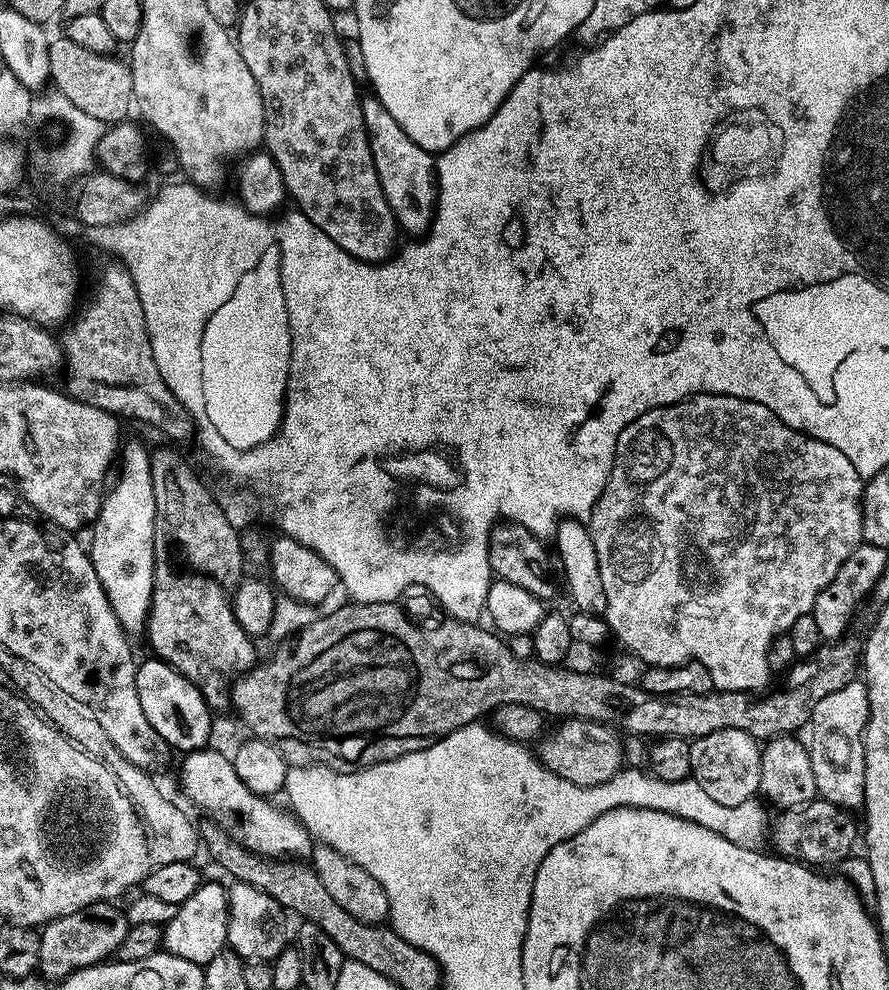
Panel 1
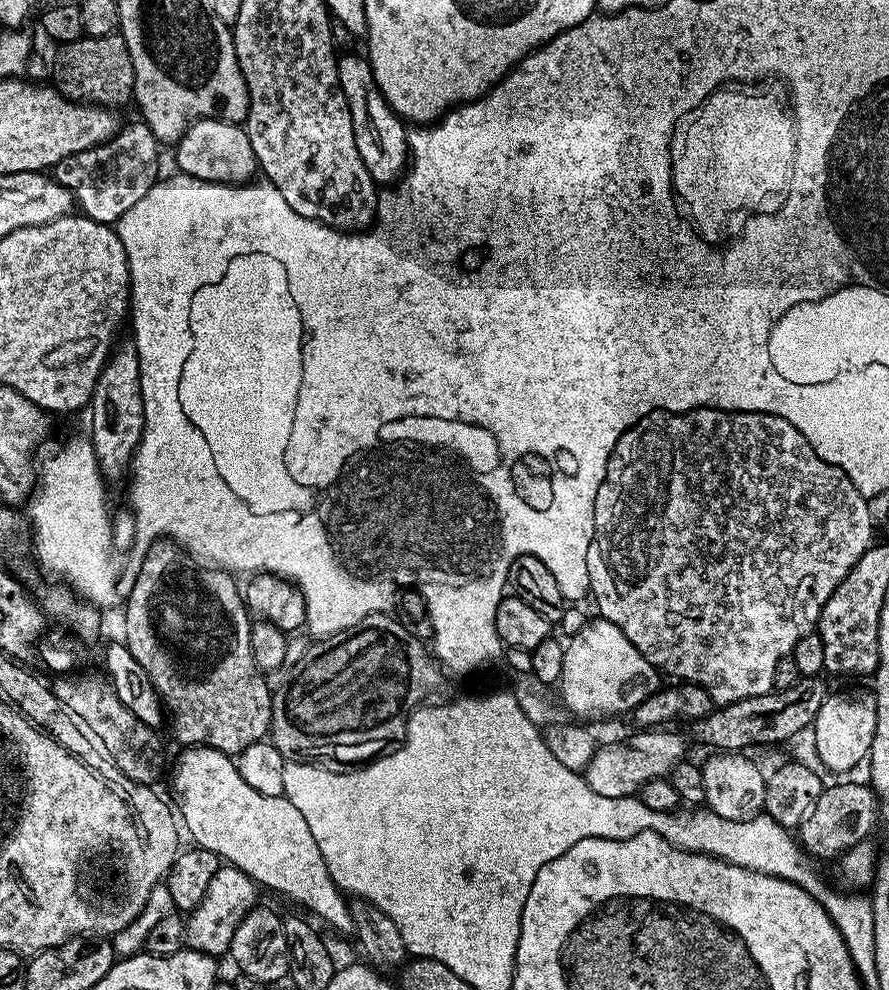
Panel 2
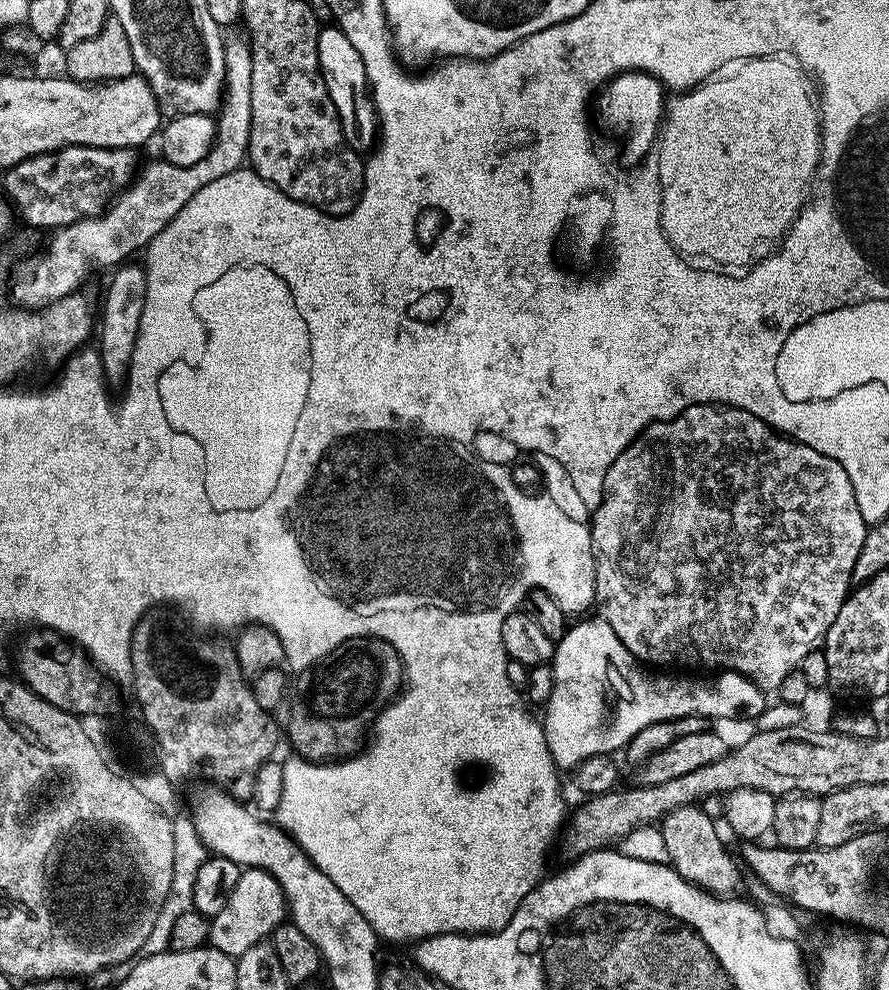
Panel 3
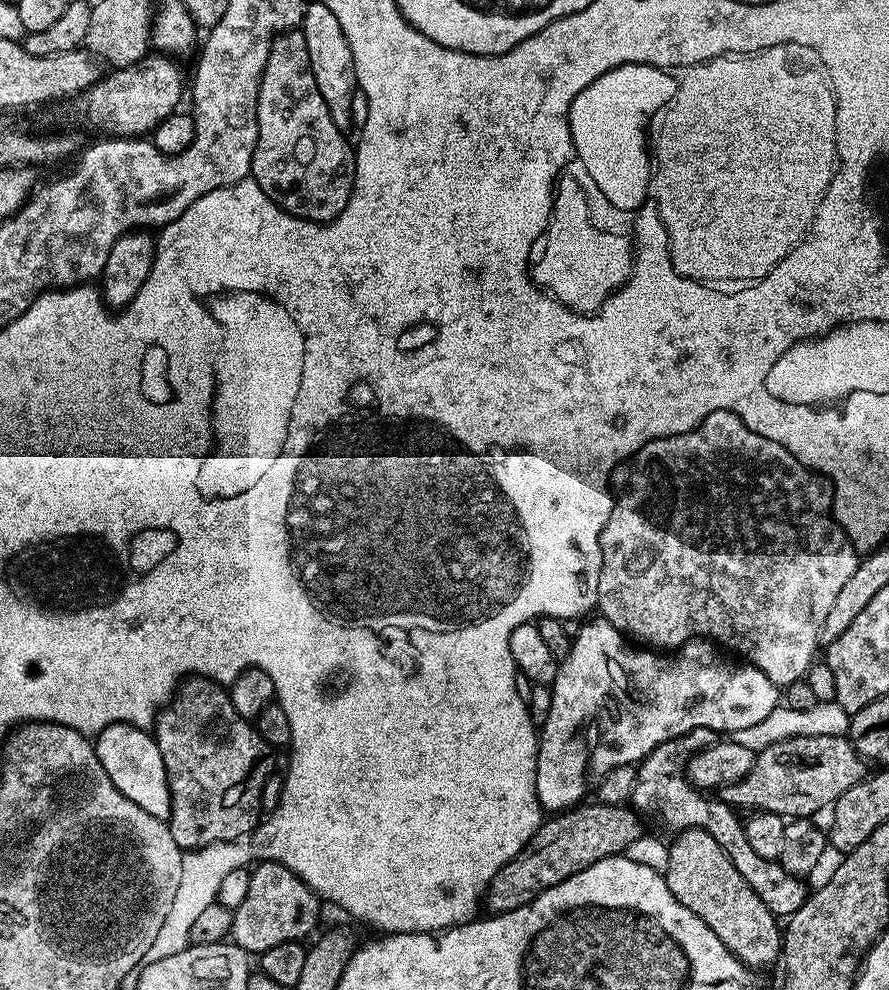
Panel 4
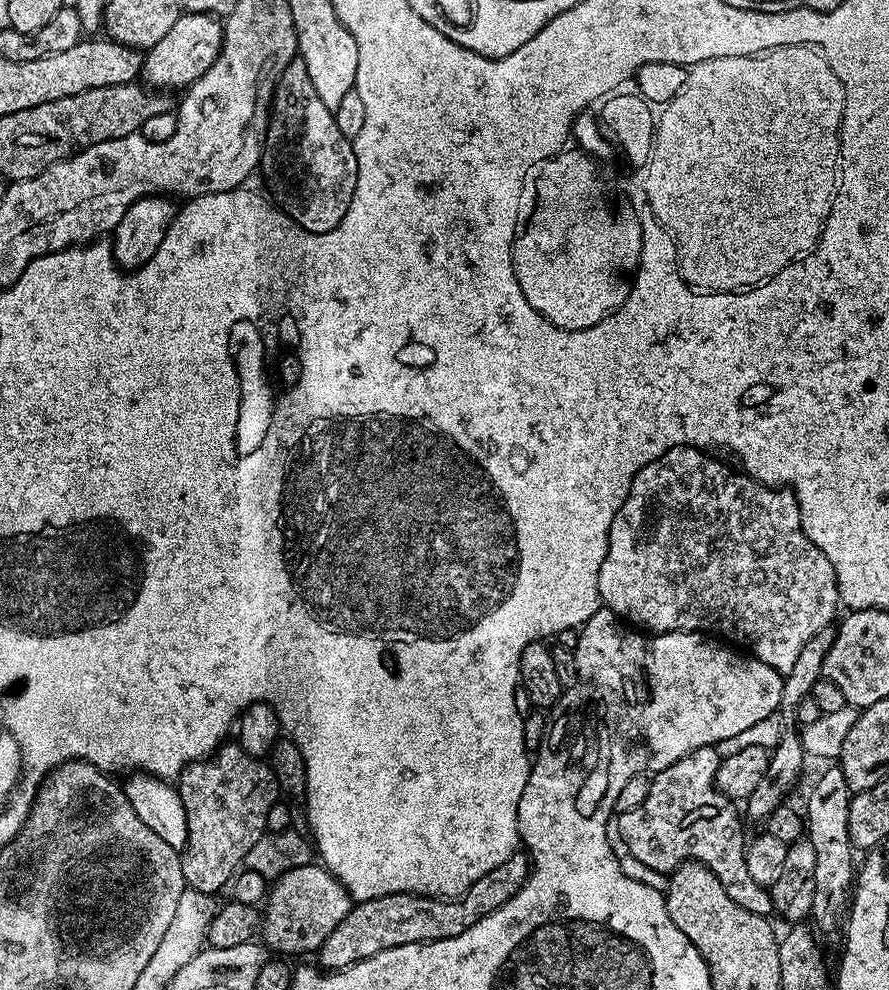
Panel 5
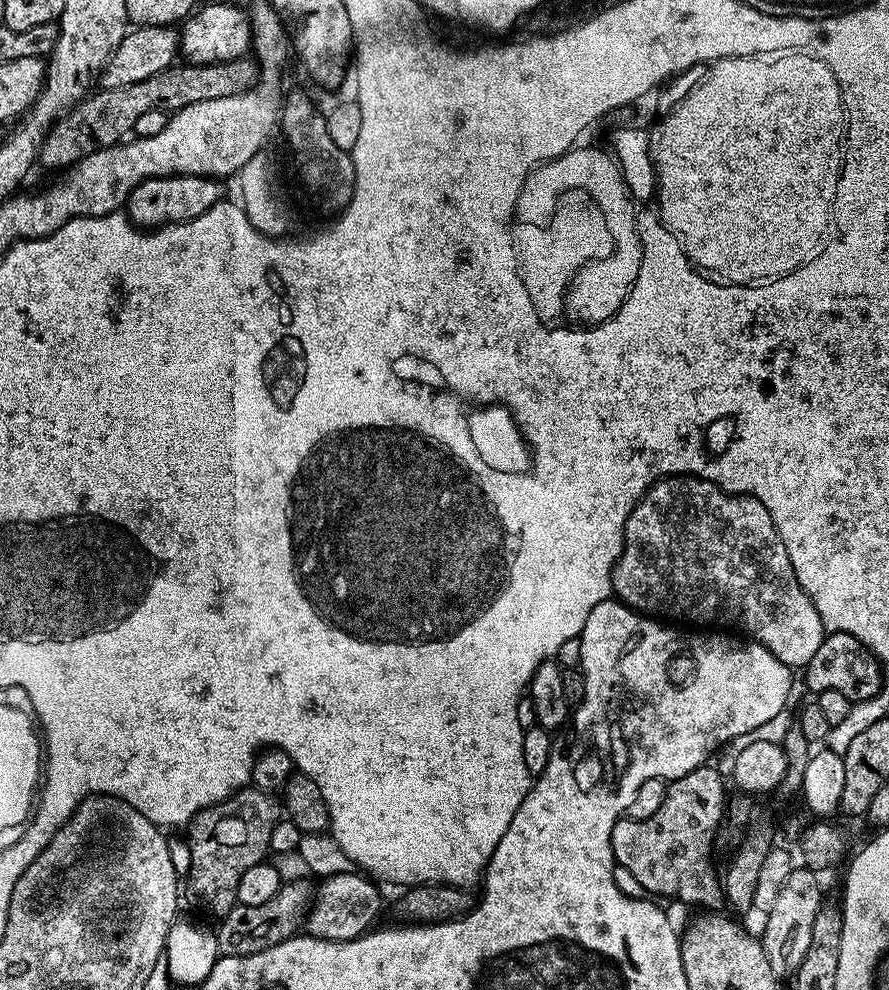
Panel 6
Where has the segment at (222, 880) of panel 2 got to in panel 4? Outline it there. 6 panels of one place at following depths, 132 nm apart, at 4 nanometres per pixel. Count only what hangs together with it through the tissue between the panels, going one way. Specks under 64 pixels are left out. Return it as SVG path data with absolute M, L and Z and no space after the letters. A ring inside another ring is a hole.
M279 859L259 861L251 869L251 873L246 899L232 914L231 943L237 944L249 954L259 954L270 950L270 946L279 946L281 942L307 941L317 931L321 898Z

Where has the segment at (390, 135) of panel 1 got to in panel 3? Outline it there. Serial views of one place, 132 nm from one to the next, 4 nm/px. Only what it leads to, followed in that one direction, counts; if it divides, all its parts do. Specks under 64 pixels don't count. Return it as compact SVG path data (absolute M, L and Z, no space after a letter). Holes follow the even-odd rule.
M324 26L318 34L318 62L320 73L326 82L326 90L330 94L330 102L334 102L334 110L340 119L346 142L357 150L371 149L378 136L378 121L366 78L368 68L362 66L362 54L354 50L350 38L346 38L346 34L342 34L338 26Z

